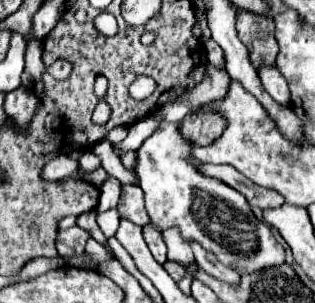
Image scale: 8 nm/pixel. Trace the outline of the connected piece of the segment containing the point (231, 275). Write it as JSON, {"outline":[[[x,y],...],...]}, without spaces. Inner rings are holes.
{"outline":[[[192,243],[192,251],[194,251],[198,267],[202,271],[206,271],[210,277],[214,277],[218,281],[224,281],[224,283],[228,283],[232,287],[236,287],[240,283],[240,275],[234,269],[224,267],[222,263],[218,263],[218,259],[212,253],[208,253],[206,249],[202,249],[198,243]]]}

